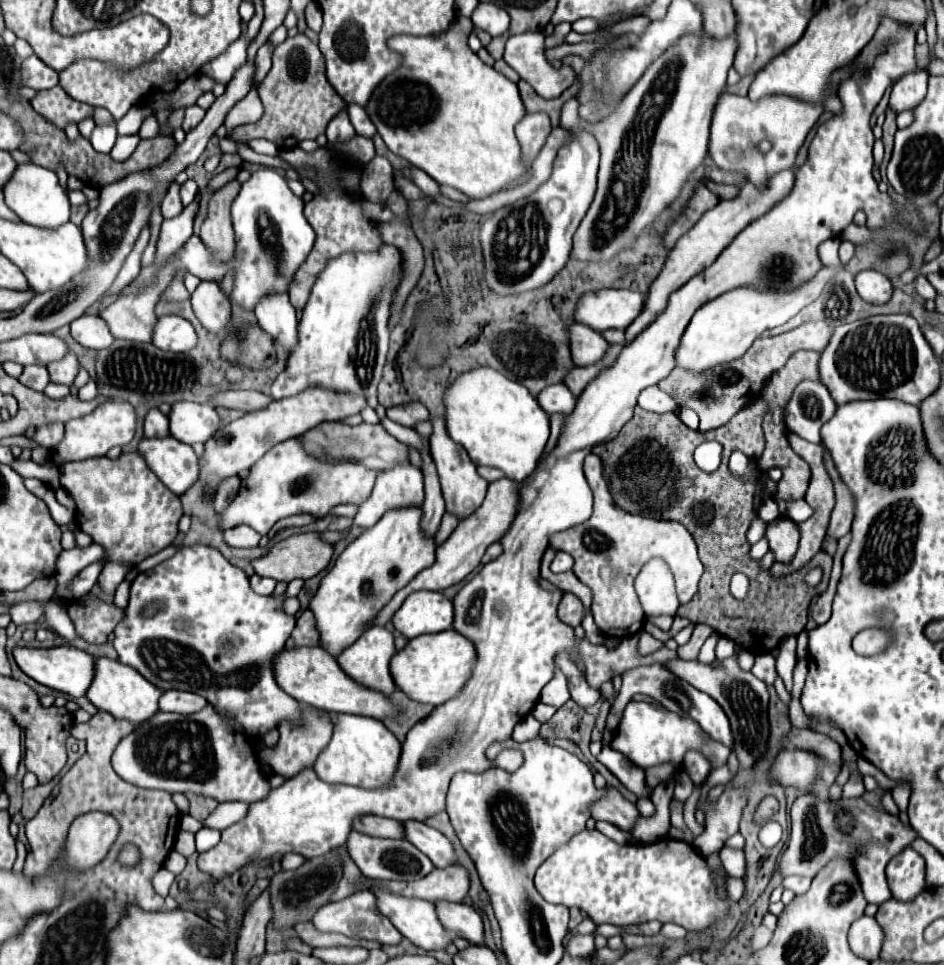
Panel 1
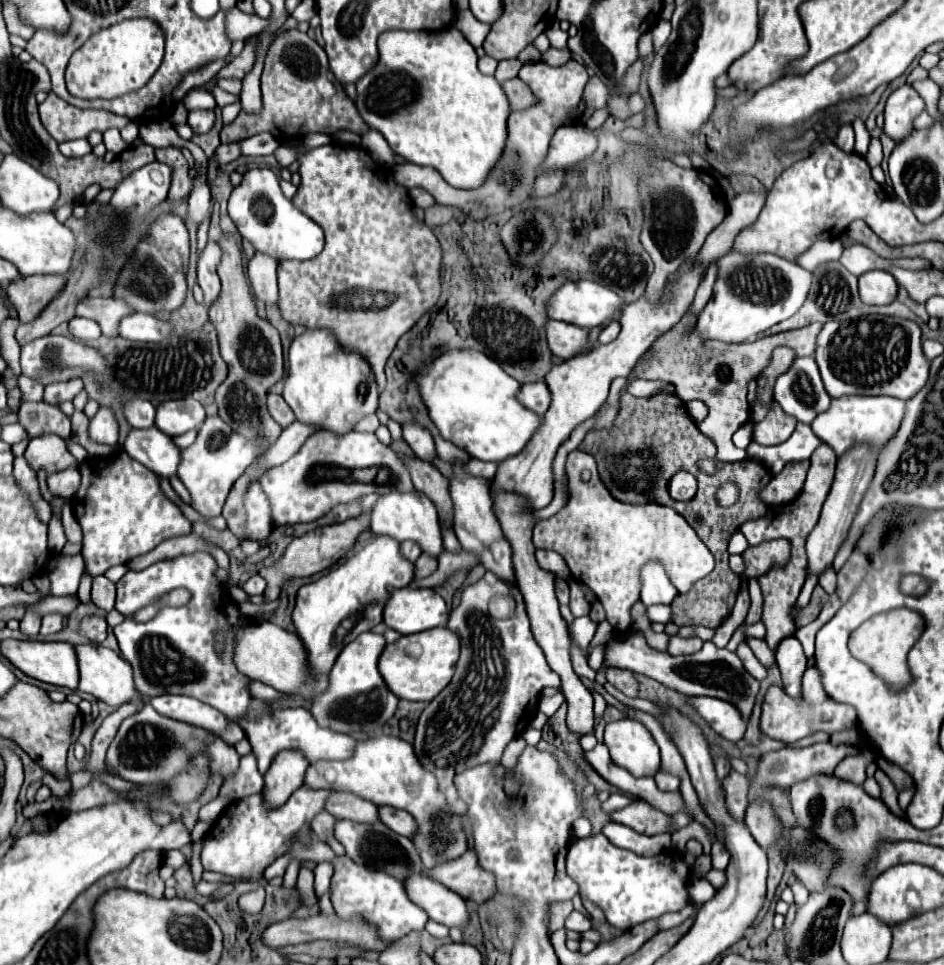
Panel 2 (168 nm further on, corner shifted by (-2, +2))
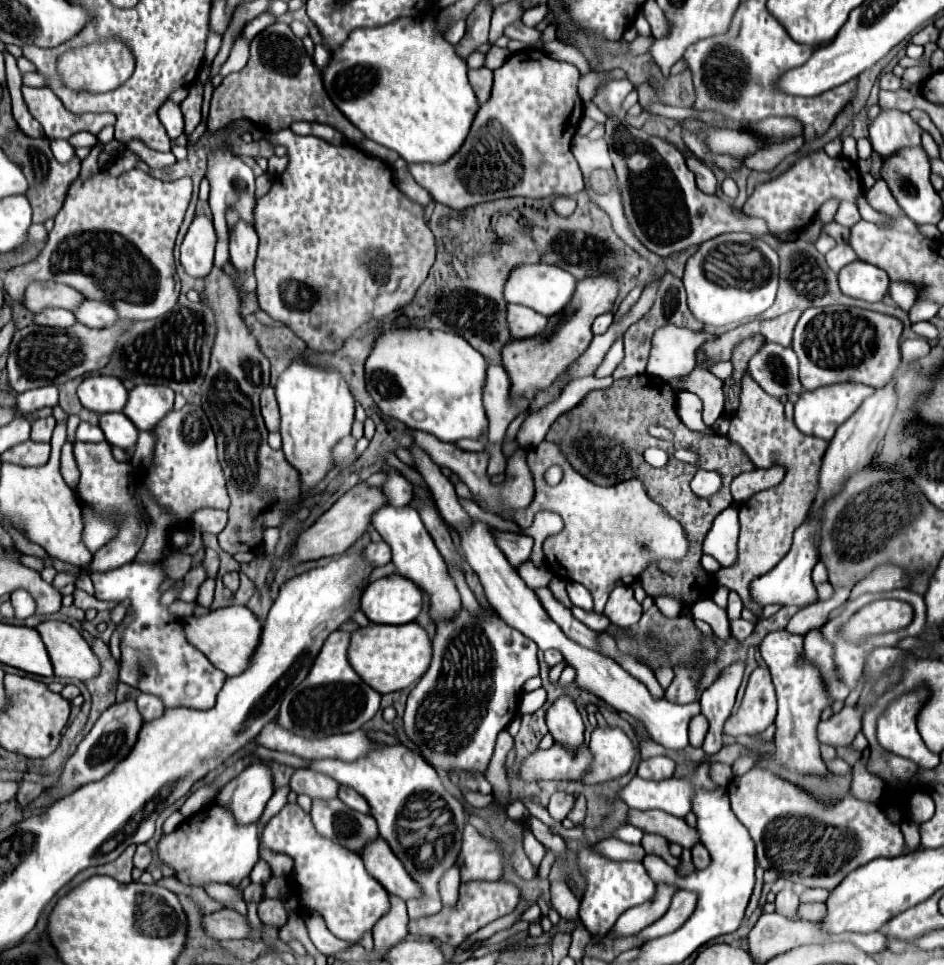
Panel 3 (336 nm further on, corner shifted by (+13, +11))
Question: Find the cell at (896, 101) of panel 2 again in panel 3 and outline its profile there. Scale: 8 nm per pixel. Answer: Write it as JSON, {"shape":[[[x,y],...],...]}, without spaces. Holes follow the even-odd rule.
{"shape":[[[881,108],[881,114],[869,124],[869,140],[873,150],[887,158],[905,146],[921,144],[923,128],[901,110]]]}

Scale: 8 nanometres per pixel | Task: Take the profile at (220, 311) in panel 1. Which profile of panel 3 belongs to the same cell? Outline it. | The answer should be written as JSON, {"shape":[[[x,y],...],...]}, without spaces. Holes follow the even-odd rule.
{"shape":[[[195,216],[183,242],[181,242],[181,266],[193,278],[205,278],[213,268],[215,230],[207,216]]]}

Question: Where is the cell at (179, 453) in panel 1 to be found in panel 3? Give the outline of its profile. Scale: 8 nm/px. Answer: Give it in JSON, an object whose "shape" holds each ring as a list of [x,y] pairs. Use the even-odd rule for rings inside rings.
{"shape":[[[121,412],[101,414],[99,416],[99,426],[105,432],[105,440],[111,446],[117,446],[121,450],[135,448],[137,438],[139,438],[139,430],[125,414],[121,414]]]}

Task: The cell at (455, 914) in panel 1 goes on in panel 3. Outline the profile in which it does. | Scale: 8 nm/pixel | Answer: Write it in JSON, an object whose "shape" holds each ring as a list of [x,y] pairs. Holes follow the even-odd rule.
{"shape":[[[377,838],[377,842],[371,842],[367,850],[361,854],[365,860],[367,872],[393,896],[401,900],[409,898],[421,898],[421,886],[409,878],[409,872],[405,866],[401,866],[401,860],[391,852],[389,844],[383,838]]]}

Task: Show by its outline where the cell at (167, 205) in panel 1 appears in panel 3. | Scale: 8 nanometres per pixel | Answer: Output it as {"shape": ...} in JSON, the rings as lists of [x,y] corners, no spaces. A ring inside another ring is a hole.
{"shape":[[[129,140],[127,142],[127,148],[131,152],[135,152],[151,170],[163,170],[163,168],[169,168],[169,166],[173,166],[177,162],[172,152],[157,152],[157,150],[151,150],[141,140]]]}

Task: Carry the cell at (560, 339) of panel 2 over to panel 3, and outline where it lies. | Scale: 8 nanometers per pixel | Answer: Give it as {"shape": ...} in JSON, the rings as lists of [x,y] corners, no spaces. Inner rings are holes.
{"shape":[[[509,304],[509,330],[511,330],[511,336],[517,340],[537,336],[541,330],[545,330],[547,320],[549,320],[547,316],[537,314],[531,308]]]}

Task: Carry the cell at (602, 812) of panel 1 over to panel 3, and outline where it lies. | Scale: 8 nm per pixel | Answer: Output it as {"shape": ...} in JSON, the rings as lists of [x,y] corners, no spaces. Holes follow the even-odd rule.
{"shape":[[[629,810],[627,822],[641,828],[643,832],[659,834],[683,848],[691,848],[699,842],[699,834],[695,828],[687,826],[683,818],[665,814],[663,810]]]}

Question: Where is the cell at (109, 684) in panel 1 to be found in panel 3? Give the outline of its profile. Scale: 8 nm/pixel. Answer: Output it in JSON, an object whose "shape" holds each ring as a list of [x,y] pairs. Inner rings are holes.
{"shape":[[[47,620],[37,626],[41,634],[51,662],[55,676],[59,678],[75,678],[87,682],[101,672],[101,662],[87,644],[87,640],[67,622]]]}

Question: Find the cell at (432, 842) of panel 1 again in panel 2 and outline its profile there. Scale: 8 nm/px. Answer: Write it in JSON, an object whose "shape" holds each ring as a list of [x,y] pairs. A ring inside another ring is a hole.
{"shape":[[[382,805],[382,807],[378,807],[378,819],[384,825],[388,825],[392,831],[396,831],[396,833],[400,833],[404,837],[412,837],[416,833],[414,819],[402,809],[394,809],[394,807]]]}

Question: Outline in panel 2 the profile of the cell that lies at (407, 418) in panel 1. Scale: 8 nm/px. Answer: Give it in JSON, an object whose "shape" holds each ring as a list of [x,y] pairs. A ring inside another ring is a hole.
{"shape":[[[408,423],[402,427],[402,431],[404,431],[404,439],[410,445],[410,449],[414,451],[414,455],[418,459],[432,463],[436,457],[436,447],[434,447],[432,435],[428,431],[424,431],[418,423]]]}

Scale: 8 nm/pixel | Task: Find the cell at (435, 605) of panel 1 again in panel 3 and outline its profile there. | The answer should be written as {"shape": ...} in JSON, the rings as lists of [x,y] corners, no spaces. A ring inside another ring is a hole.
{"shape":[[[399,574],[371,582],[361,596],[361,610],[375,624],[409,624],[421,608],[421,588]]]}

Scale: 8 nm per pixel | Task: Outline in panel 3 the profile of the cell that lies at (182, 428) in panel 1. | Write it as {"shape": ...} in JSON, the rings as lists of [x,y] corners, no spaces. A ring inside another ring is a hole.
{"shape":[[[135,386],[129,392],[129,400],[125,404],[123,414],[139,428],[139,430],[153,430],[165,414],[173,410],[175,392],[169,386]]]}

